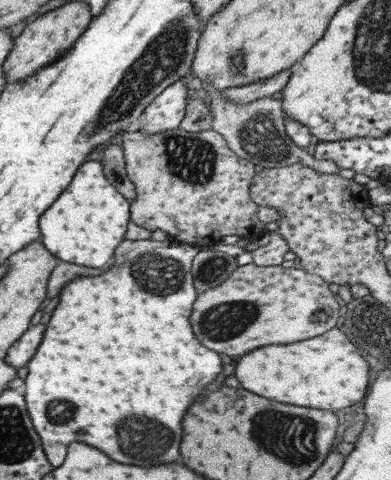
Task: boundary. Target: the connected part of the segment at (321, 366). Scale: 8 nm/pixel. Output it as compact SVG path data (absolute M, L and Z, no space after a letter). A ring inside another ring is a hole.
M337 327L333 330L287 346L263 346L245 354L237 364L237 380L253 394L283 404L319 408L337 412L349 408L365 398L369 382L369 364Z

